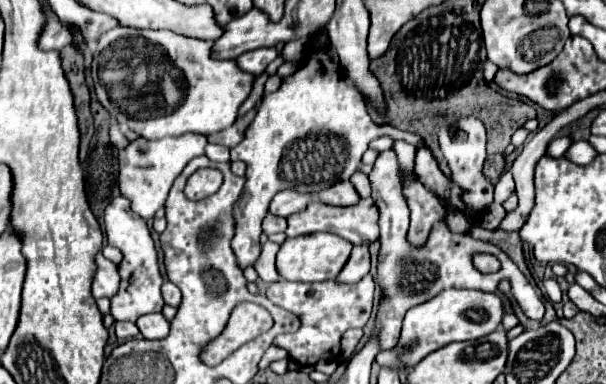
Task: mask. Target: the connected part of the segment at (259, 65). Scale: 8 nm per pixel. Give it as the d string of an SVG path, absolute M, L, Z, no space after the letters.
M264 47L264 49L254 49L254 51L246 51L242 53L236 63L242 71L246 73L252 73L254 77L258 77L260 73L264 73L266 65L270 61L274 61L278 57L278 51L274 47Z

